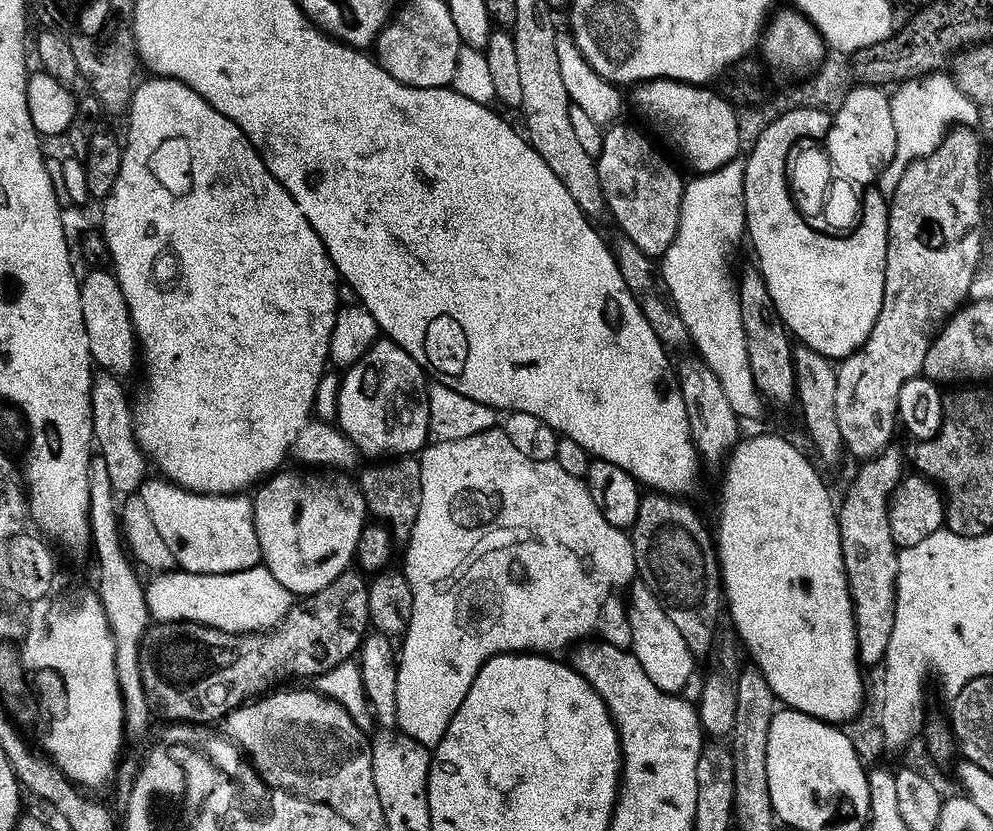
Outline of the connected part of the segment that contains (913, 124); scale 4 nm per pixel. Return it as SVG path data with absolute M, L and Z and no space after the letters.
M944 70L897 83L894 91L890 96L890 118L894 122L896 139L894 158L880 171L880 175L874 181L875 191L885 198L890 198L894 194L898 181L902 174L906 174L906 166L910 166L910 162L923 160L925 156L930 155L957 122L968 126L968 116L972 116L972 107L976 105L974 101L971 104L964 104L967 94Z

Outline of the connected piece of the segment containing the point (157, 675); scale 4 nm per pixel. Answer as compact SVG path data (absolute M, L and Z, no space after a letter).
M349 568L322 590L293 603L283 619L262 632L237 634L207 628L205 624L153 623L140 644L142 686L148 695L148 703L165 716L165 721L212 726L215 720L216 723L223 721L229 712L239 708L249 698L263 693L272 686L267 684L272 684L275 680L284 680L288 676L315 678L349 661L363 643L370 624L368 614L367 579L359 569Z

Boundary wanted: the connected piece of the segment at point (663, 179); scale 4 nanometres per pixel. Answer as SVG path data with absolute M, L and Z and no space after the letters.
M613 123L605 131L602 150L594 160L598 170L600 189L604 192L607 211L610 216L612 212L617 226L620 227L619 231L628 236L630 242L634 242L634 246L638 246L638 250L642 250L650 257L660 258L663 257L664 252L670 246L670 242L674 242L676 237L685 181L680 180L679 174L664 161L663 154L656 152L655 146L638 129L620 123Z

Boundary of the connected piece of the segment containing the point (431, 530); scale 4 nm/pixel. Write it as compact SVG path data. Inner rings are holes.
M433 383L429 387L428 430L440 441L429 443L418 456L426 494L430 490L430 496L442 496L438 492L442 484L456 486L458 490L498 490L504 500L502 520L510 522L512 516L532 516L526 528L532 528L538 536L520 532L516 524L512 524L508 536L488 536L488 528L472 528L468 532L468 528L456 528L456 524L414 522L402 565L414 594L414 610L408 619L408 631L402 637L404 645L398 648L396 724L403 735L427 746L440 743L478 670L491 656L507 652L556 654L559 648L567 649L589 638L619 648L628 648L632 642L626 607L626 593L637 575L631 535L606 522L583 479L560 469L555 460L526 458L497 424L497 409L489 404L474 402L474 398L466 398L442 384Z

